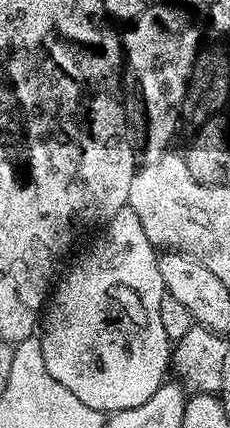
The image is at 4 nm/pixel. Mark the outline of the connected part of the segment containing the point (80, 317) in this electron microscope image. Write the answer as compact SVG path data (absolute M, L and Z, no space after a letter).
M127 205L103 227L100 239L65 272L59 275L42 314L38 337L46 372L70 388L82 404L115 412L146 404L166 381L170 370L170 340L162 328L162 296L166 293L162 272L158 272L157 247L150 244L138 215Z

